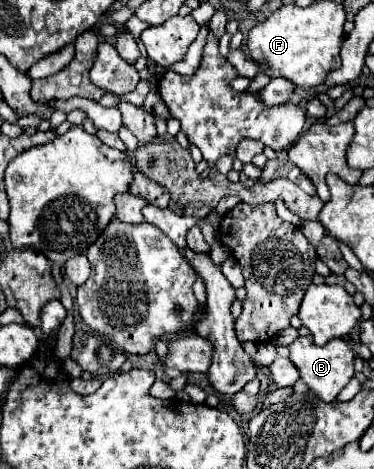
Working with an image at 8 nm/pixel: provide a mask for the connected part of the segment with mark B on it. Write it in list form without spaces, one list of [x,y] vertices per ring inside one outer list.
[[[299,336],[295,342],[289,344],[289,360],[295,364],[295,368],[299,368],[299,376],[309,386],[309,390],[315,392],[325,402],[333,402],[337,394],[353,378],[355,354],[351,352],[349,344],[343,338],[335,338],[325,346],[315,346],[311,336]]]

